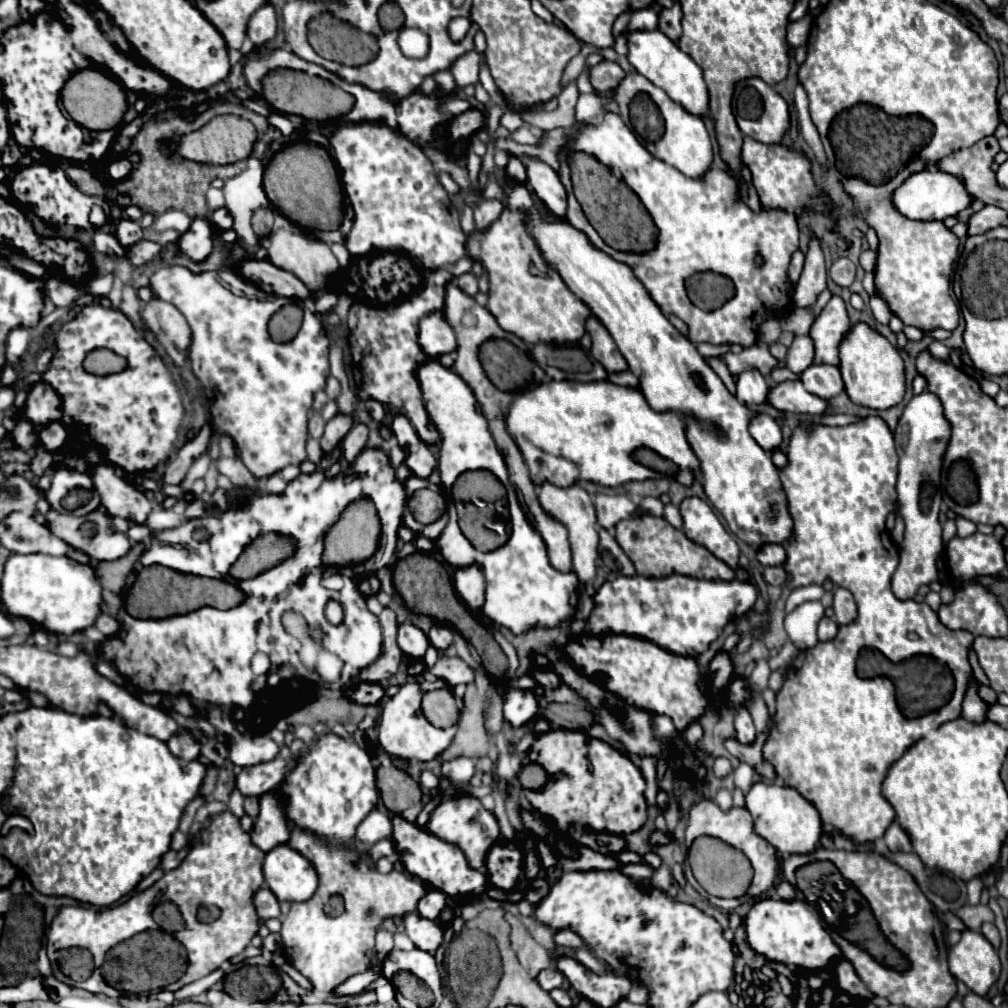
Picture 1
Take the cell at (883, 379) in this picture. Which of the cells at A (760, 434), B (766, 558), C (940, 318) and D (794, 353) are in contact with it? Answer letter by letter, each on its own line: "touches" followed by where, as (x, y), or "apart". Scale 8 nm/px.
A: apart
B: apart
C: apart
D: apart

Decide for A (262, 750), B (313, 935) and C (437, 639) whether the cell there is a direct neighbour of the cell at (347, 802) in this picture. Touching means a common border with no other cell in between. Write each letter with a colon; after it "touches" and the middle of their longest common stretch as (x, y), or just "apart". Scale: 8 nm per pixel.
A: apart
B: touches (321, 837)
C: apart

